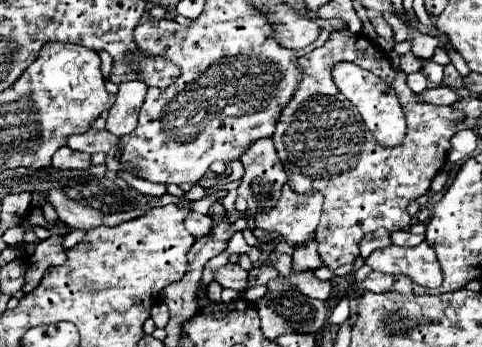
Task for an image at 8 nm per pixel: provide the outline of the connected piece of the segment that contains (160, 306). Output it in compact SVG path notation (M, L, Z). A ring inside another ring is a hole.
M155 303L151 308L150 315L156 327L163 329L169 321L169 308L165 303Z

